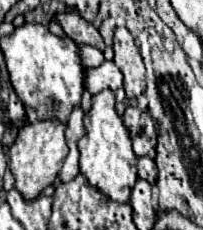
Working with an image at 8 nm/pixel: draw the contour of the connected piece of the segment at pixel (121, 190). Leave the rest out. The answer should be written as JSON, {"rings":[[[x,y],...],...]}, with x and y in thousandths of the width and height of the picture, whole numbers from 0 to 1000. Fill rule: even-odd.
{"rings":[[[507,387],[498,404],[458,413],[458,465],[419,500],[419,561],[419,596],[389,613],[399,761],[419,761],[419,778],[537,865],[576,883],[635,883],[655,796],[675,787],[675,683],[645,648],[635,570],[567,491],[567,404],[547,387]]]}

